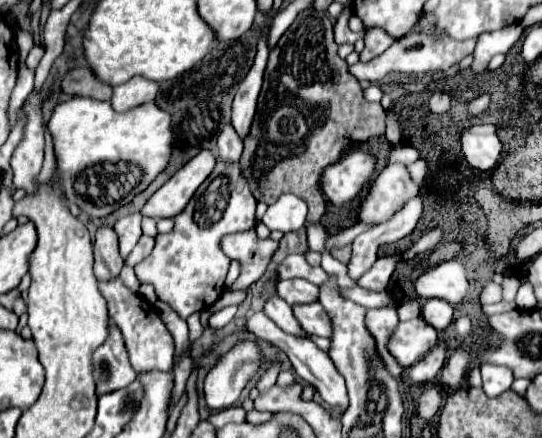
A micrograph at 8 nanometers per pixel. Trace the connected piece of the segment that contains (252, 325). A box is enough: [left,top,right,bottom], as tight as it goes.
[246,312,348,410]

